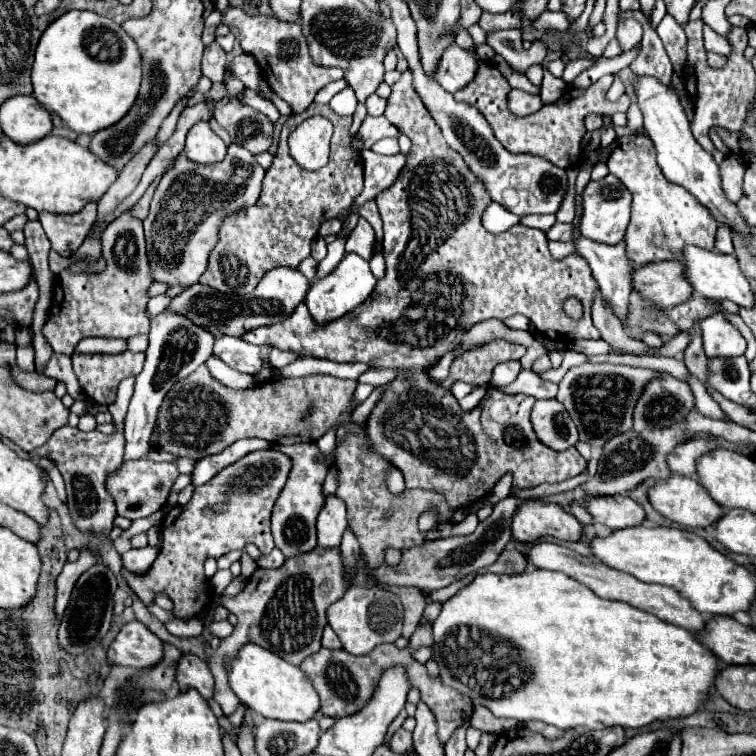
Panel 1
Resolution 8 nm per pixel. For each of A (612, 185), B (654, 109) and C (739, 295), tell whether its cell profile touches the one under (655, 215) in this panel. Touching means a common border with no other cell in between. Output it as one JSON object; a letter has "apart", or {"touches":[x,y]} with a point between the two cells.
{"A":{"touches":[630,202]},"B":{"touches":[679,184]},"C":{"touches":[694,245]}}

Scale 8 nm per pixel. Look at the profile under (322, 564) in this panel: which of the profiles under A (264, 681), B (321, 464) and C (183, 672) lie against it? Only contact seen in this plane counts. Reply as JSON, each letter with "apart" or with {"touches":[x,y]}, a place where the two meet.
{"A":{"touches":[259,646]},"B":{"touches":[302,552]},"C":{"touches":[213,678]}}

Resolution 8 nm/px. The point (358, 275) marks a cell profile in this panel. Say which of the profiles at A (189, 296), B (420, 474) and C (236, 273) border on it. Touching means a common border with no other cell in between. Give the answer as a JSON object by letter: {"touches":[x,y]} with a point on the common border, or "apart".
{"A":{"touches":[308,290]},"B":{"touches":[368,296]},"C":"apart"}

